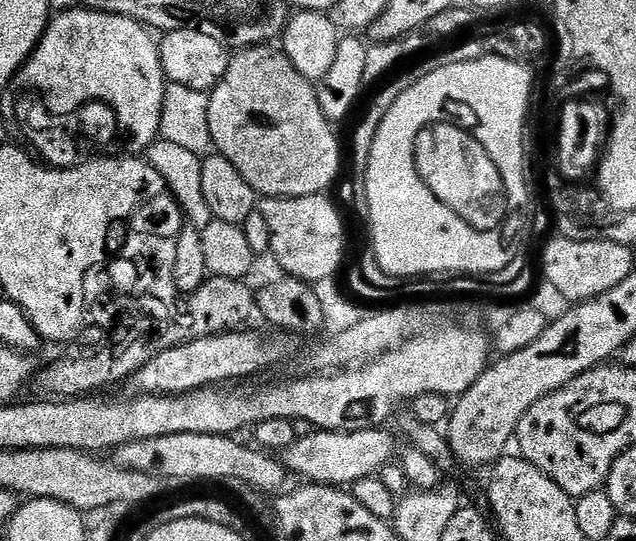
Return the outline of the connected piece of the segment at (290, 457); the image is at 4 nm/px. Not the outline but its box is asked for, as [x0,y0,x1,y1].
[281,429,395,489]

